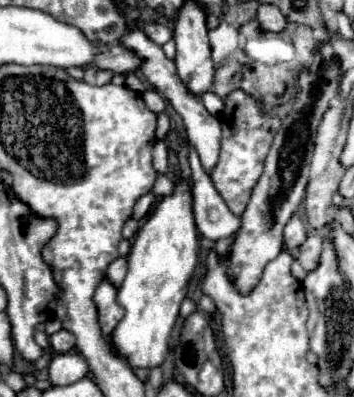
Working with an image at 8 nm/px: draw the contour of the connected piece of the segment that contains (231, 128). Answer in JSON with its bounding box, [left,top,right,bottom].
[209,90,281,216]

